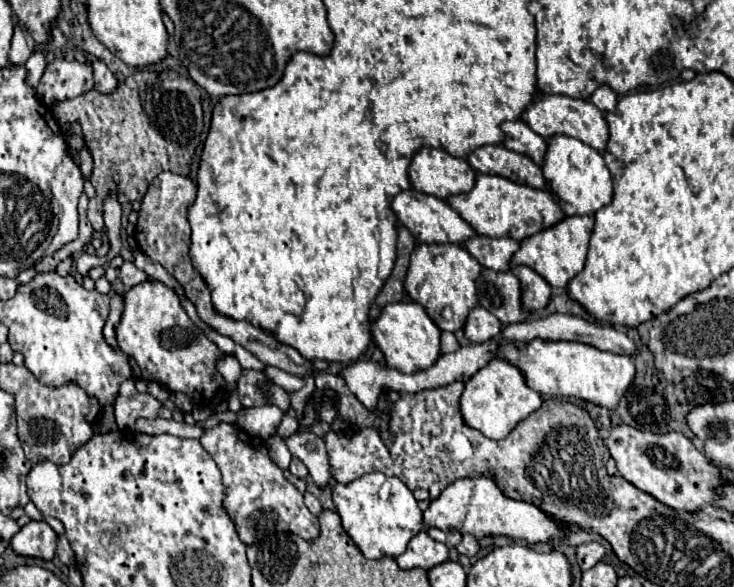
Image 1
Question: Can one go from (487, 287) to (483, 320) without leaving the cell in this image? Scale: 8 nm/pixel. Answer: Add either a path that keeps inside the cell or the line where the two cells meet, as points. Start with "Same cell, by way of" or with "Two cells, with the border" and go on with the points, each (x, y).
Two cells, with the border (479, 306), (484, 307), (484, 309), (490, 311), (492, 315), (495, 315), (500, 320), (500, 323), (502, 323), (503, 326)

